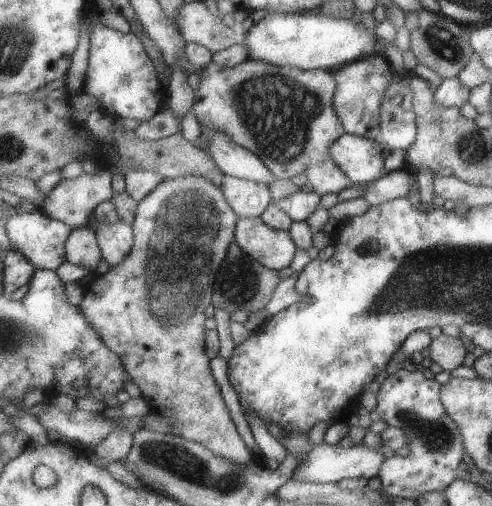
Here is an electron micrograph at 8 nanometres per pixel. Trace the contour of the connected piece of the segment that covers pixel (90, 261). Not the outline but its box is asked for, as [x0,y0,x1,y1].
[66,226,104,272]

